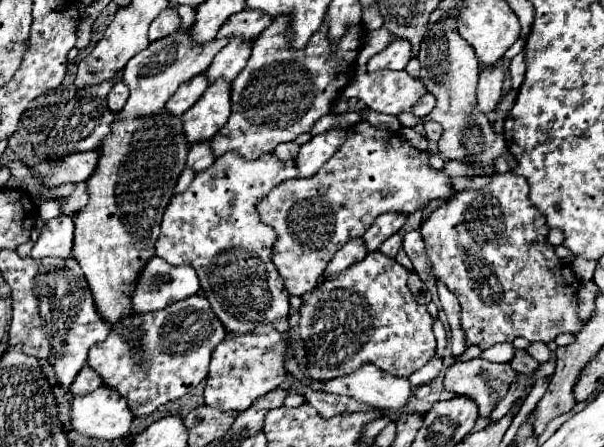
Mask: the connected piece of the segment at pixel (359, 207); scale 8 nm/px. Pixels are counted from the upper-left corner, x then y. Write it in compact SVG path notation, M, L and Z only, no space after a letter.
M366 121L356 123L348 129L348 137L344 145L312 175L312 179L288 179L280 185L276 185L268 197L264 197L256 209L260 219L266 225L272 225L278 231L278 241L274 245L274 265L278 267L278 273L282 275L286 289L290 295L304 295L306 291L312 291L324 273L324 267L330 263L332 255L348 243L348 239L364 235L364 231L374 223L374 219L386 211L400 211L404 215L412 215L418 209L424 209L430 201L446 201L452 195L450 177L458 175L494 175L496 173L496 161L492 161L488 167L474 169L472 165L464 161L448 161L442 171L434 171L428 165L428 153L414 149L402 135L396 131L384 131L376 129Z

